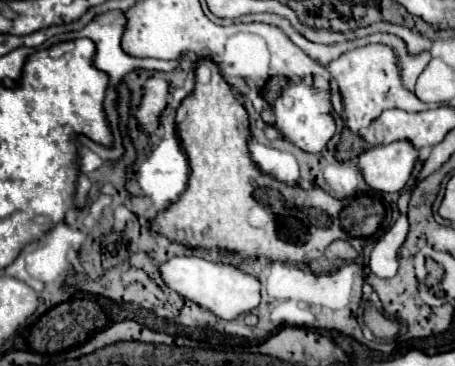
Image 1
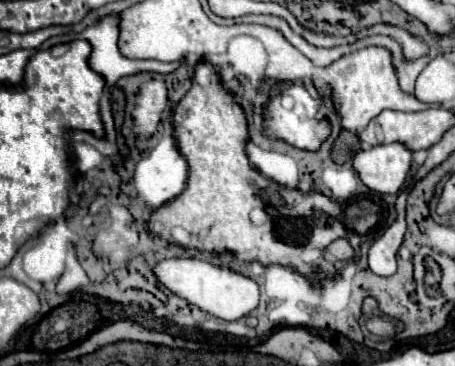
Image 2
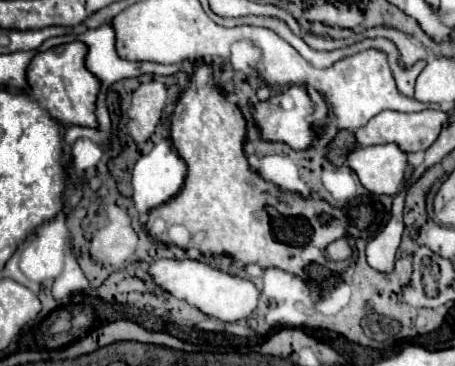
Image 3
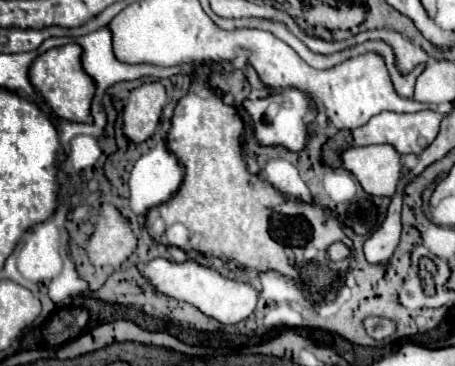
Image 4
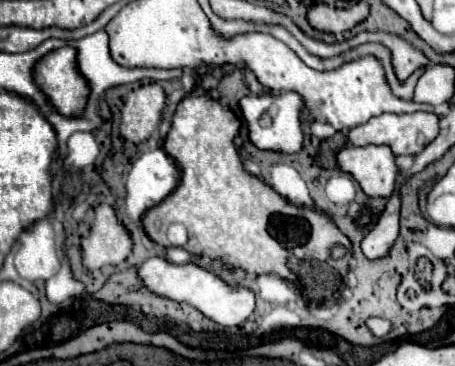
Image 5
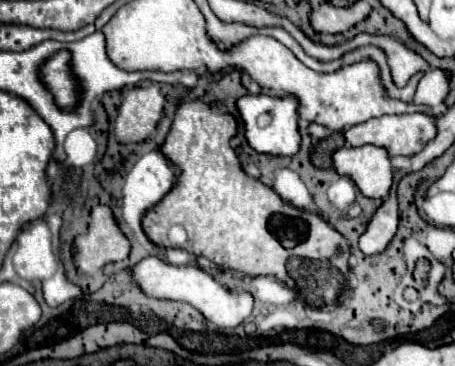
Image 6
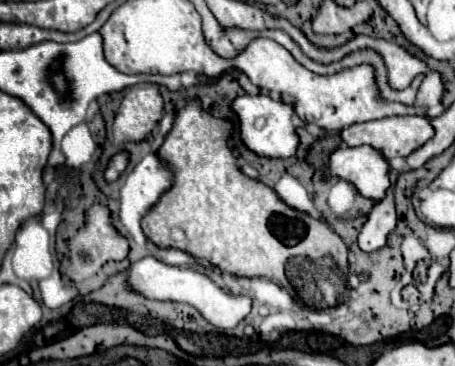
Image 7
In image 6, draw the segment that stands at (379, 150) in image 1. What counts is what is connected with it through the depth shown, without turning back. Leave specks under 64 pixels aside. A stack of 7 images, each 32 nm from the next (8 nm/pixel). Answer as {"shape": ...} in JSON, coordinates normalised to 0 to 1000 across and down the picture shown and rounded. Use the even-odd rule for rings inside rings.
{"shape":[[[752,399],[730,421],[730,459],[769,486],[809,541],[848,541],[862,508],[862,448],[844,404]]]}

